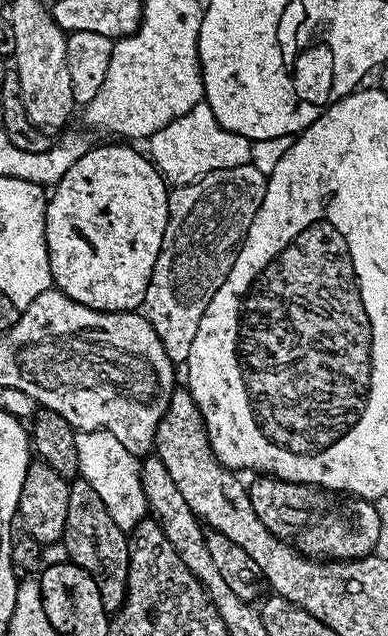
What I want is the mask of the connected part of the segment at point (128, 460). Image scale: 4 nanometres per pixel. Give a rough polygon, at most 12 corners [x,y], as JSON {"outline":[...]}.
{"outline":[[76,434],[78,475],[127,533],[147,518],[139,456]]}

